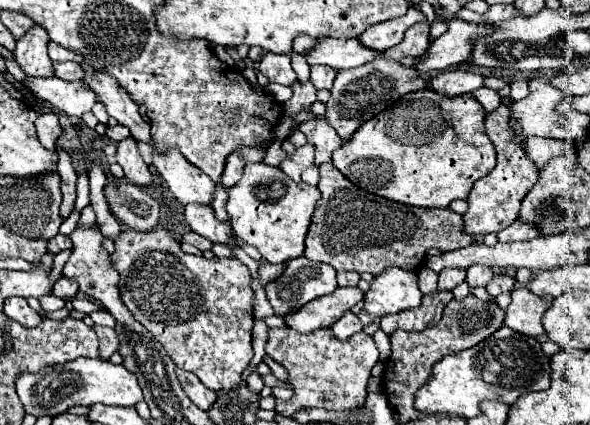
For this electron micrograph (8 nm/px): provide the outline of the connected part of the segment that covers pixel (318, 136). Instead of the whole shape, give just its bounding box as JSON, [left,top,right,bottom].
[297,117,343,165]

